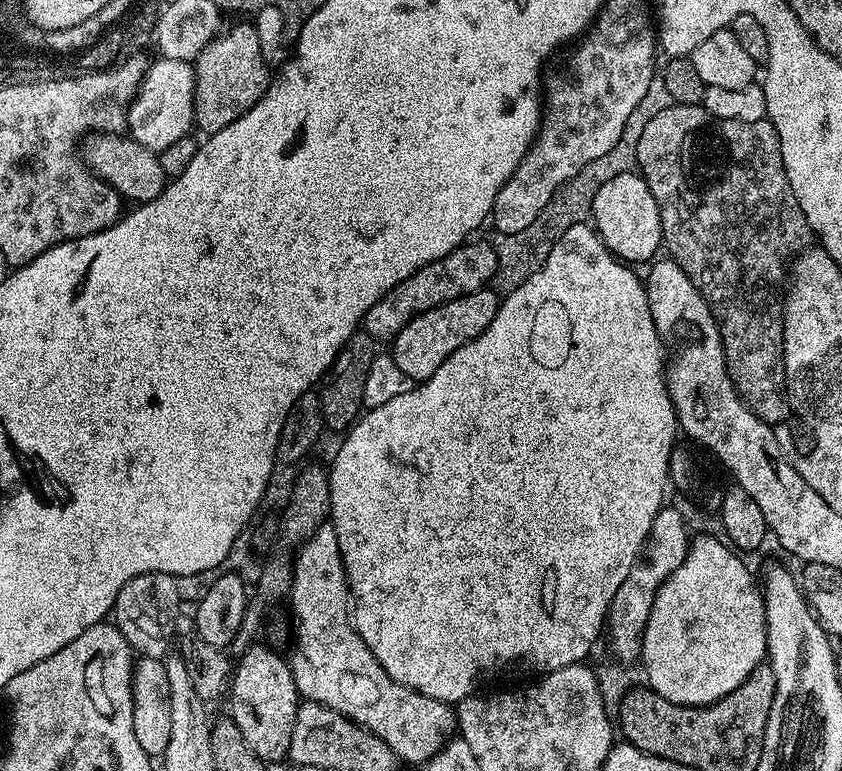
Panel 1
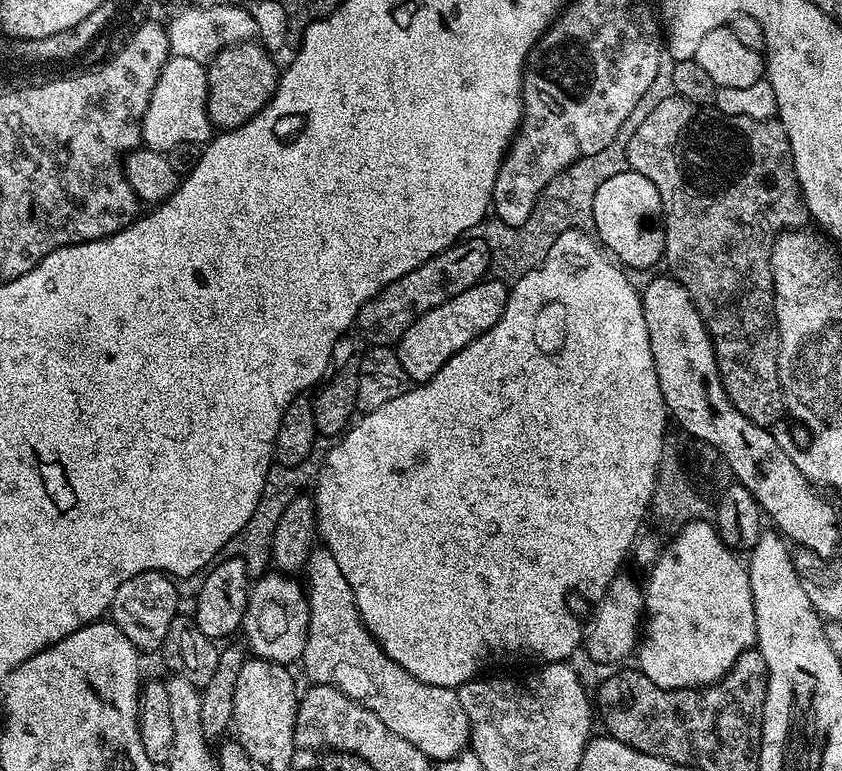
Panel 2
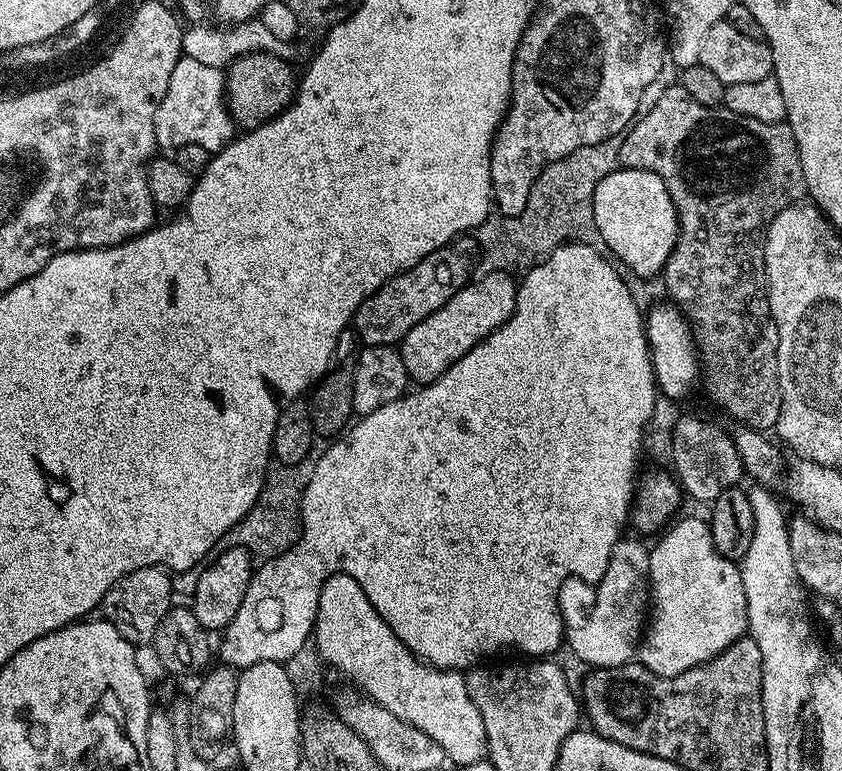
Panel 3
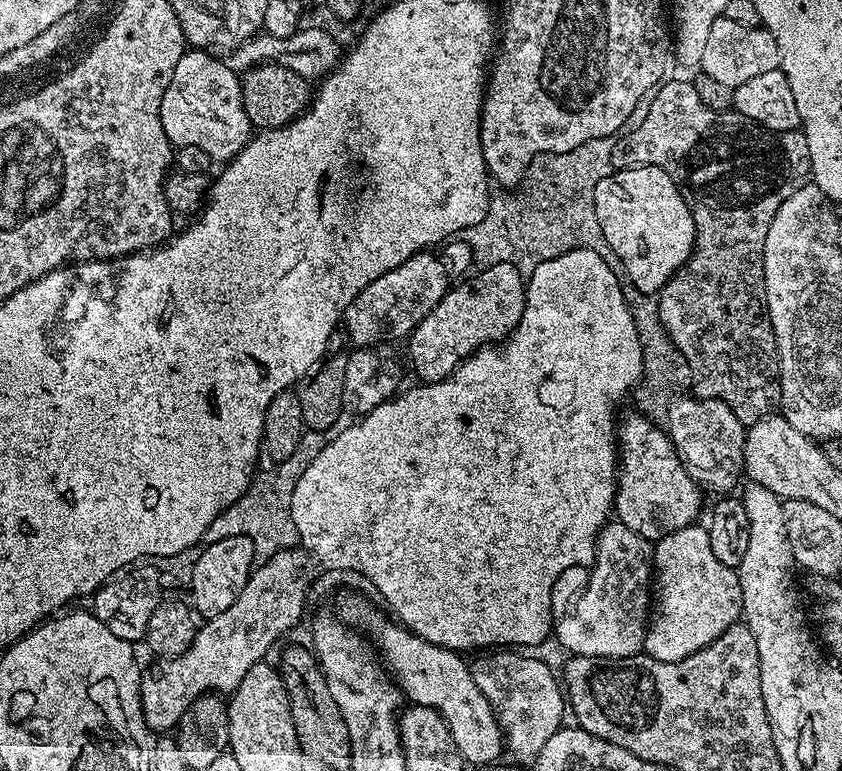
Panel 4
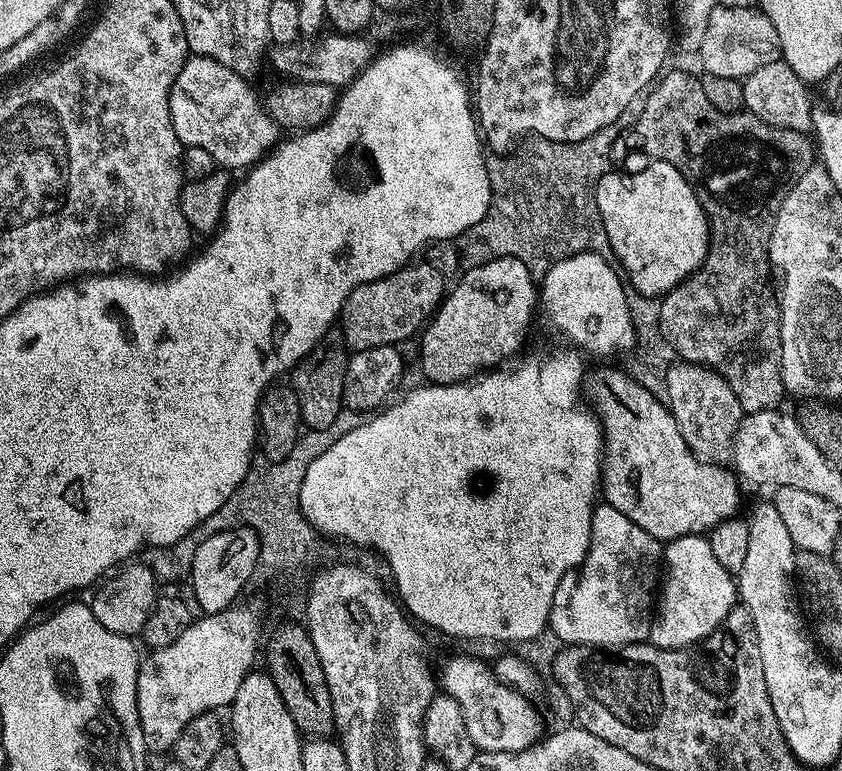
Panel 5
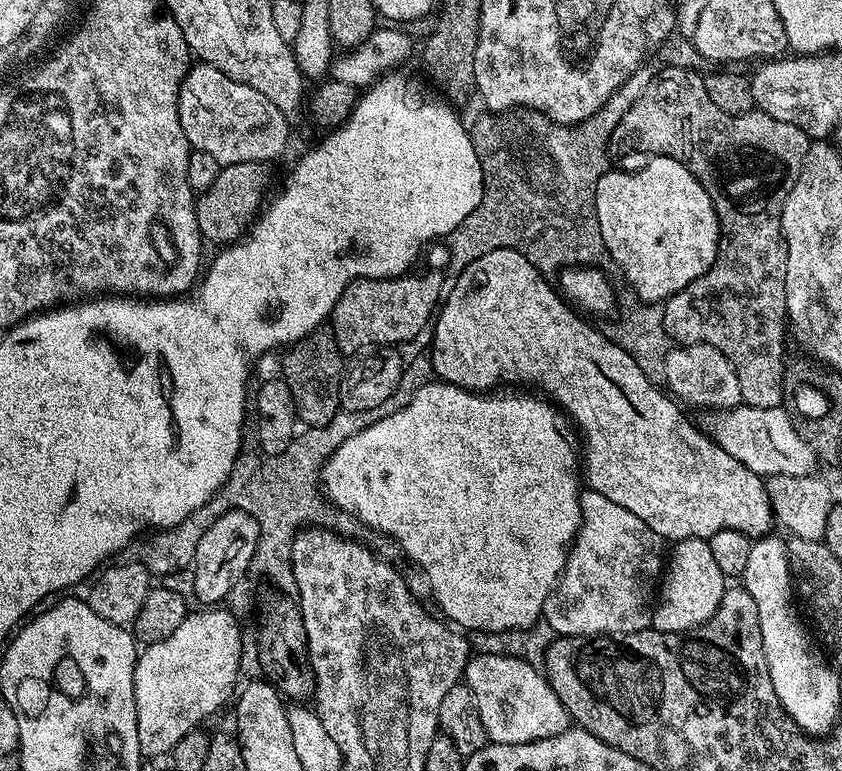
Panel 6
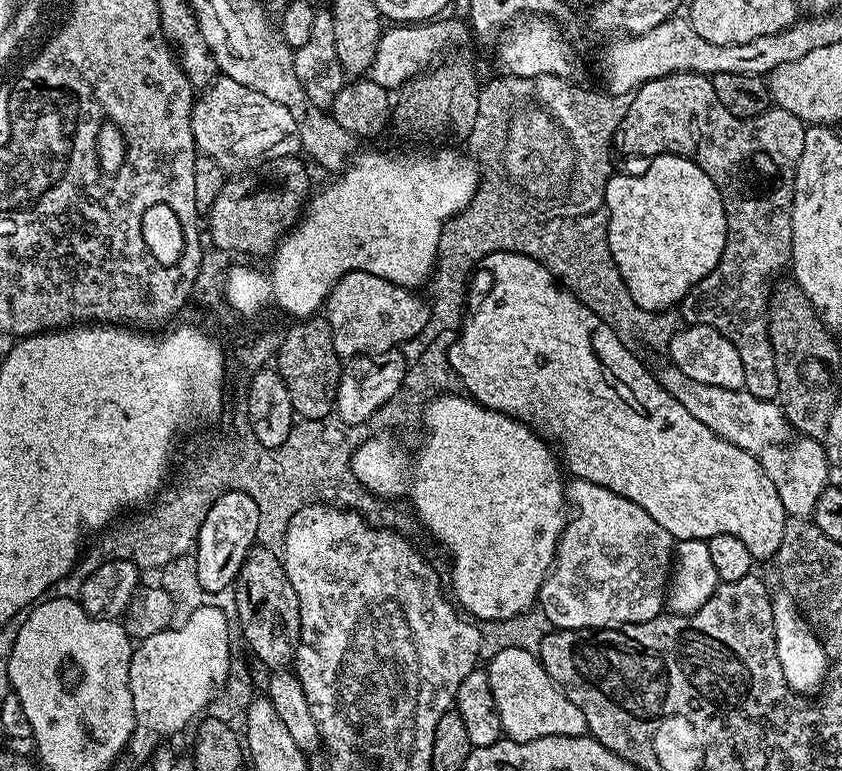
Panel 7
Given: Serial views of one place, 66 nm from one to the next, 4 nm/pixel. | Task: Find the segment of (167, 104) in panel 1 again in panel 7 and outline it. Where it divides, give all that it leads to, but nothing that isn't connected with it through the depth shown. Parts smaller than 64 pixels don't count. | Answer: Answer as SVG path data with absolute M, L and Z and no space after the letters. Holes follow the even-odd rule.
M217 75L212 83L199 93L192 105L192 133L197 149L203 155L214 158L225 170L236 170L239 164L260 160L267 152L275 153L288 139L297 135L294 114L286 106L278 106L271 98L241 86L234 78Z

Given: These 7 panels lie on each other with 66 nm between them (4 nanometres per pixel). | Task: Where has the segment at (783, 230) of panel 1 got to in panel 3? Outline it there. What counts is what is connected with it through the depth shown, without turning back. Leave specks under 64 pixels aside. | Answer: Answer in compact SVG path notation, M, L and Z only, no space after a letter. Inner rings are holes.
M679 86L668 88L656 101L647 105L642 123L628 135L627 144L624 144L622 160L626 168L641 168L650 170L666 182L666 188L676 206L676 213L680 219L680 237L676 240L670 258L664 263L662 283L671 303L683 312L688 324L692 327L692 339L696 341L696 350L702 365L703 384L706 391L729 412L737 421L737 425L757 430L769 430L780 424L780 406L782 397L780 383L778 382L778 326L772 317L770 302L768 301L768 279L764 273L764 239L768 233L770 222L774 222L777 214L787 204L795 204L805 195L804 171L802 158L796 145L796 139L787 123L767 124L756 121L754 118L739 116L720 108L707 108L702 102L694 102L690 94Z

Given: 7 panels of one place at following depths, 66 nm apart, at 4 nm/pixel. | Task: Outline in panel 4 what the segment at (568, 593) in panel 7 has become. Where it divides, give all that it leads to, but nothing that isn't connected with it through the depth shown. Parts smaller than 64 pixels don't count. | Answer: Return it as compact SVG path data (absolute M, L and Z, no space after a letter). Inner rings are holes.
M609 522L596 539L596 561L587 573L588 585L576 600L576 609L565 620L557 619L554 636L572 656L607 656L609 661L635 656L644 647L650 619L650 585L654 580L654 544L645 536L634 534L630 526Z

